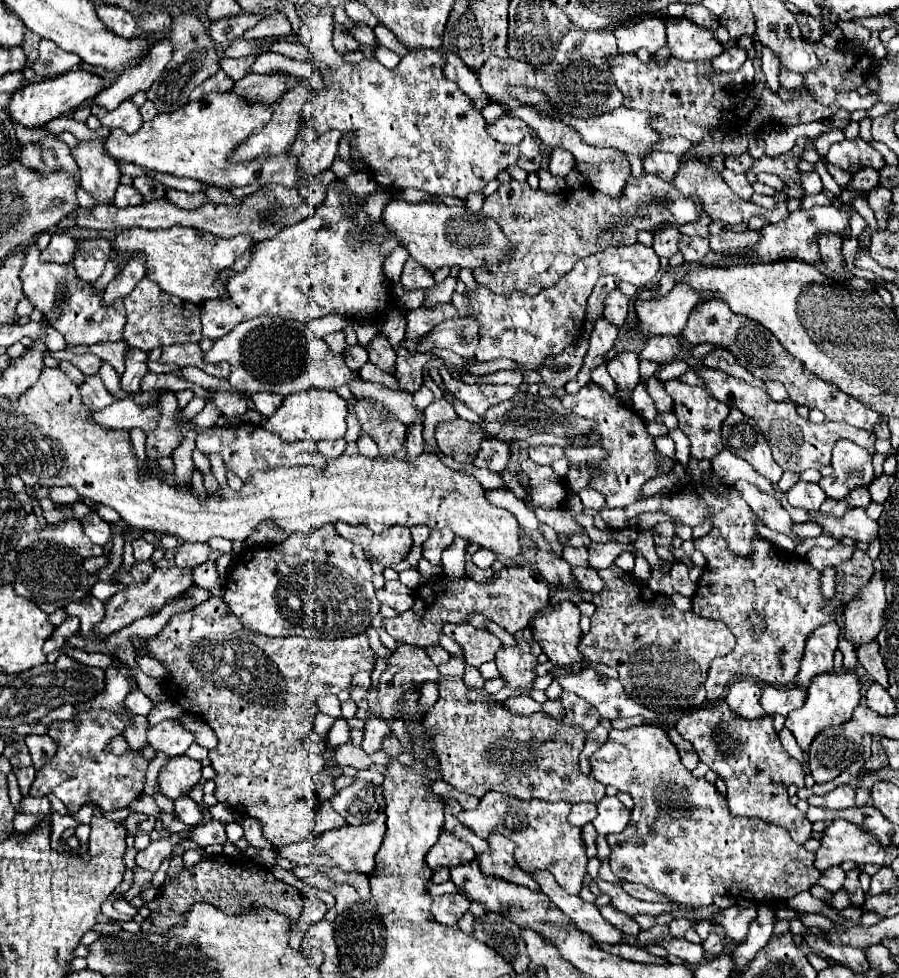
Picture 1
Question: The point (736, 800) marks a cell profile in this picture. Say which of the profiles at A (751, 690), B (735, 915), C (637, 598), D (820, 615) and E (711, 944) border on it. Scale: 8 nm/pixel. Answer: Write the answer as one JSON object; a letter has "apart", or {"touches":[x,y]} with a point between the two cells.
{"A":{"touches":[740,715]},"B":"apart","C":{"touches":[696,708]},"D":{"touches":[715,701]},"E":"apart"}

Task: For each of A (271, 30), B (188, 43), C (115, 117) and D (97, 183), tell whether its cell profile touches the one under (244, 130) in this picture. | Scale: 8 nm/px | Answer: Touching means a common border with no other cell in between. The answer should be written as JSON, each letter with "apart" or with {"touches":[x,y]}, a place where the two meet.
{"A":"apart","B":{"touches":[174,110]},"C":{"touches":[127,131]},"D":{"touches":[108,154]}}

